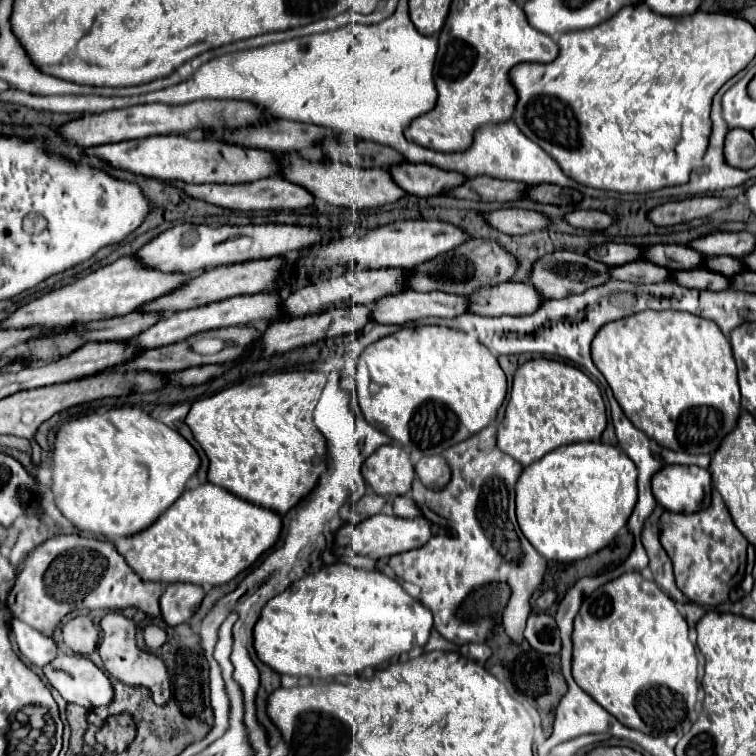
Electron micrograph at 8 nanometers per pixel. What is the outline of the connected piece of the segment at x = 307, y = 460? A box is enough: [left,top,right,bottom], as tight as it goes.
[187,371,327,515]

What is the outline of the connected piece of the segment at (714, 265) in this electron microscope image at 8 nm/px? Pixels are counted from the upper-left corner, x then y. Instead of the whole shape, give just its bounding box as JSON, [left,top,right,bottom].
[705,257,747,277]

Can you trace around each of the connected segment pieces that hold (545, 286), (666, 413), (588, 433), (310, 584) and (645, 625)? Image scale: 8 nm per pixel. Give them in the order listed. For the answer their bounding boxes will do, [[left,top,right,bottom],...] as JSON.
[[529,251,611,299],[591,311,741,455],[497,357,607,467],[255,563,433,677],[573,571,697,737]]

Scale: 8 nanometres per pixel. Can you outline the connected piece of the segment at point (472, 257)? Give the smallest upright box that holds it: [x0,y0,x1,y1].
[409,239,517,295]

